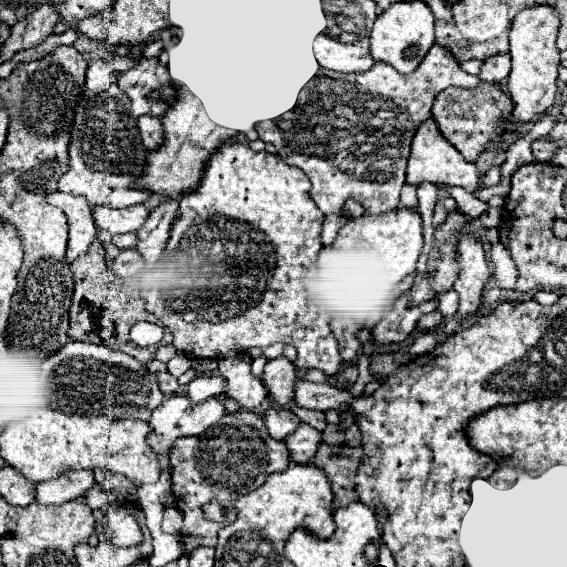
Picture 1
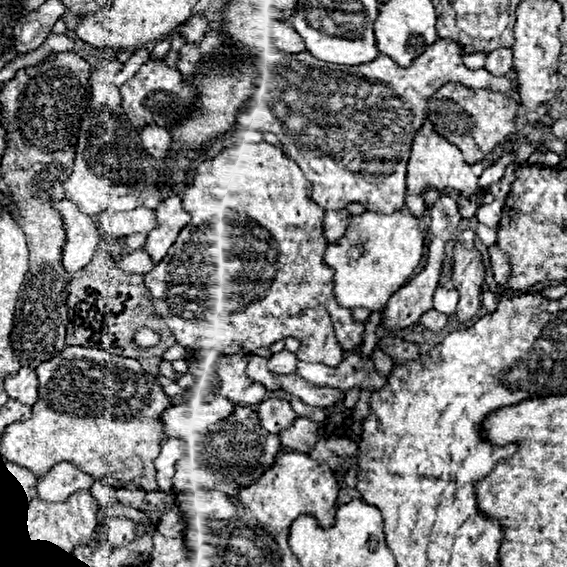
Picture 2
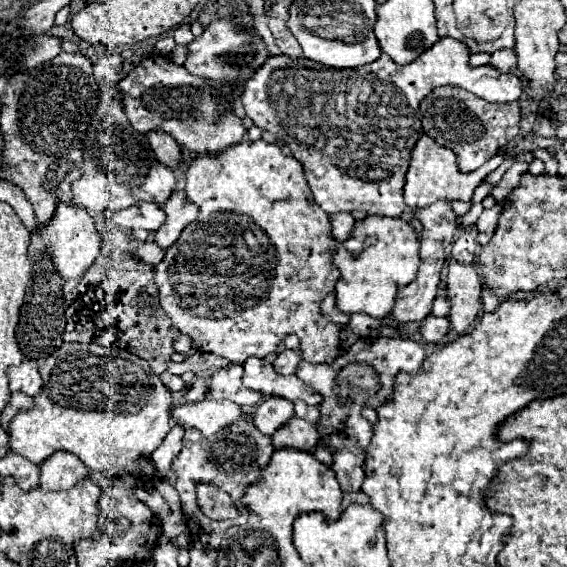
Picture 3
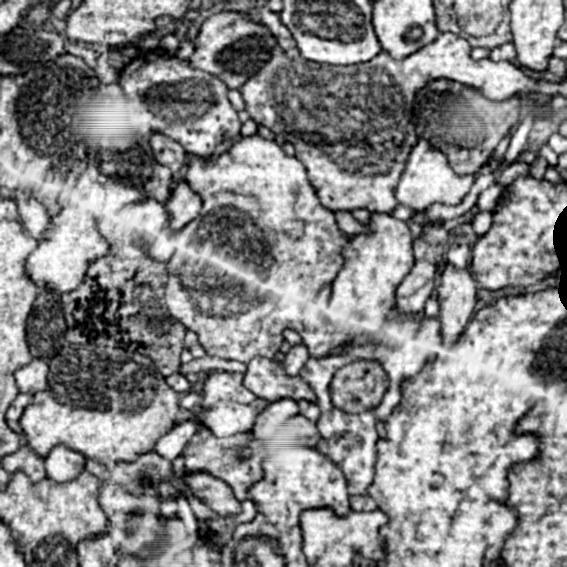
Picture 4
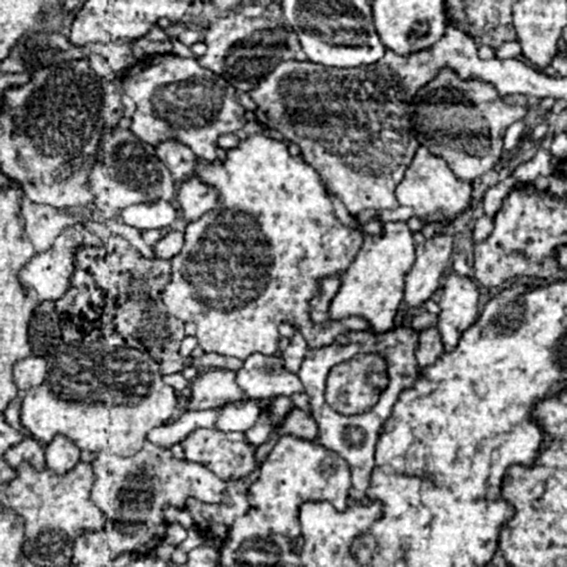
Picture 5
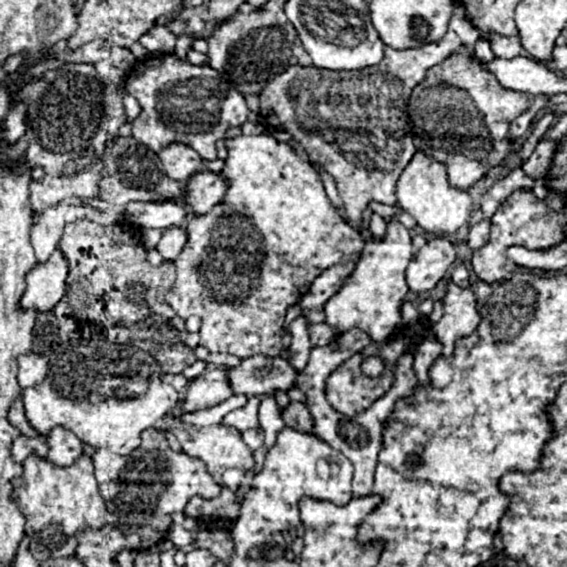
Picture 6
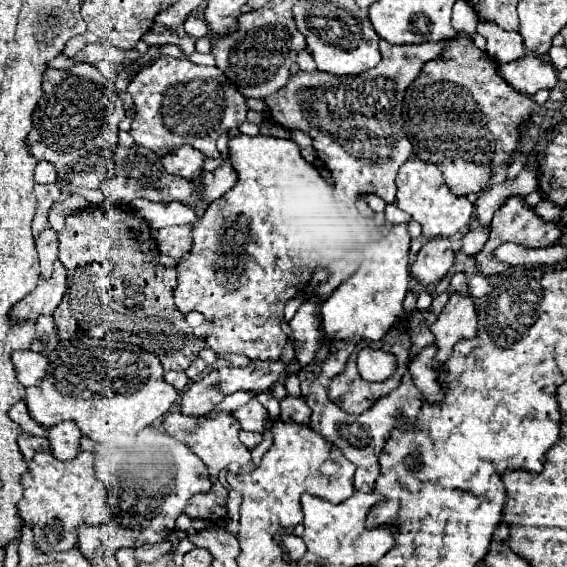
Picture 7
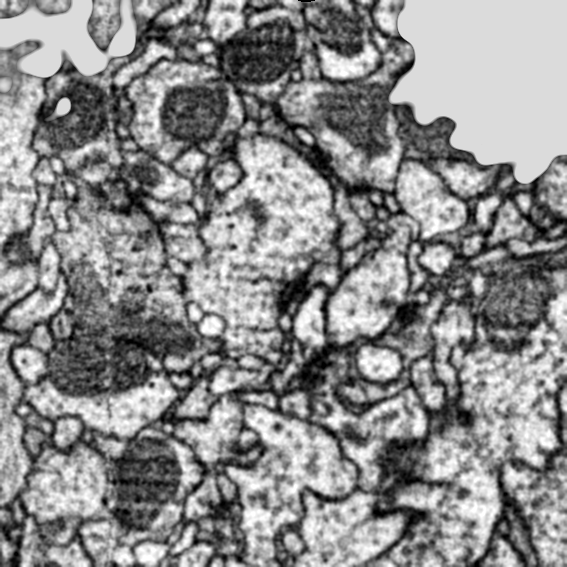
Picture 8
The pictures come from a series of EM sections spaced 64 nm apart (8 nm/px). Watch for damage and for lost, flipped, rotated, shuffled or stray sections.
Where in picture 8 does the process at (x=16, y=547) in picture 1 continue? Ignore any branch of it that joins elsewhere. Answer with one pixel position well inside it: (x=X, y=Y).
(x=65, y=489)

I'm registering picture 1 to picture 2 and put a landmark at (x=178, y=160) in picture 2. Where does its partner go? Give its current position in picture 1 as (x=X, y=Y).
(x=178, y=156)

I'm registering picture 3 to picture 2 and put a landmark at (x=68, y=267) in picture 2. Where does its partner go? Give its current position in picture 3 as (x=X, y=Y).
(x=68, y=263)

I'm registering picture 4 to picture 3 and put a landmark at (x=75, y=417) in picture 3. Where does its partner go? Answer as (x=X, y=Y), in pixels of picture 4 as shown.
(x=79, y=419)

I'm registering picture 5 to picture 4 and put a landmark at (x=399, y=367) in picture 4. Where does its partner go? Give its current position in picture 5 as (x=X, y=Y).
(x=395, y=366)

